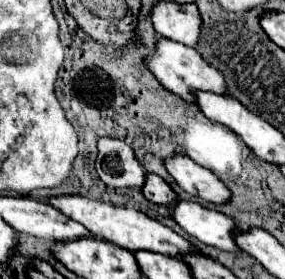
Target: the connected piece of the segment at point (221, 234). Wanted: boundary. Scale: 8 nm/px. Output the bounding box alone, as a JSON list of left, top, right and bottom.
[171,201,239,253]

